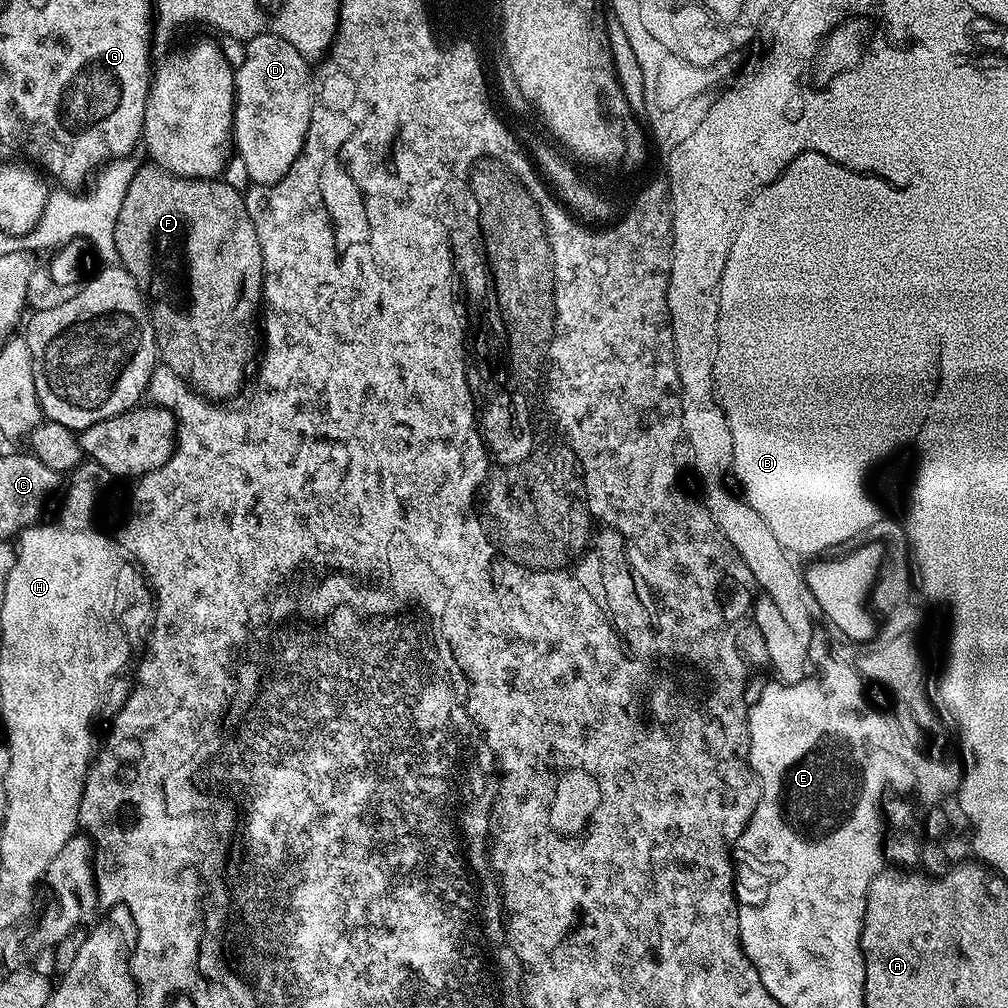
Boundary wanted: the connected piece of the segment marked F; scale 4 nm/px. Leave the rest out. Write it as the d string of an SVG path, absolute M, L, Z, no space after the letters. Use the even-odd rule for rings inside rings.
M144 162L144 165L139 165L136 168L134 178L130 178L130 186L126 186L126 199L122 202L122 210L118 210L118 222L114 222L114 246L118 250L120 255L120 264L131 274L136 284L140 288L140 291L144 293L145 297L150 301L150 315L152 318L152 329L154 330L154 338L156 339L156 350L159 359L163 361L167 367L171 368L173 372L187 382L195 391L199 392L202 396L207 396L209 400L213 402L228 402L231 401L231 396L236 396L240 392L240 387L244 384L244 371L248 368L248 359L251 358L252 352L248 349L248 340L244 337L244 327L252 320L252 315L257 315L258 309L262 304L262 297L264 294L264 267L262 266L262 250L258 246L258 234L254 230L254 222L250 222L250 214L246 210L244 205L244 198L241 192L234 190L234 186L230 186L223 178L217 178L215 180L191 180L190 178L182 178L181 176L173 176L164 168L157 168L155 164L151 162Z

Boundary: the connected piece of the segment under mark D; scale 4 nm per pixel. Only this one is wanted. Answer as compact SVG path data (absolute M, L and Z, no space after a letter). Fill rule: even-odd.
M265 30L260 35L244 44L245 61L235 66L236 105L232 115L232 138L235 155L246 162L246 174L252 184L276 184L294 166L298 154L304 145L304 139L310 126L312 98L314 95L314 76L308 72L309 61L294 50L275 31Z

